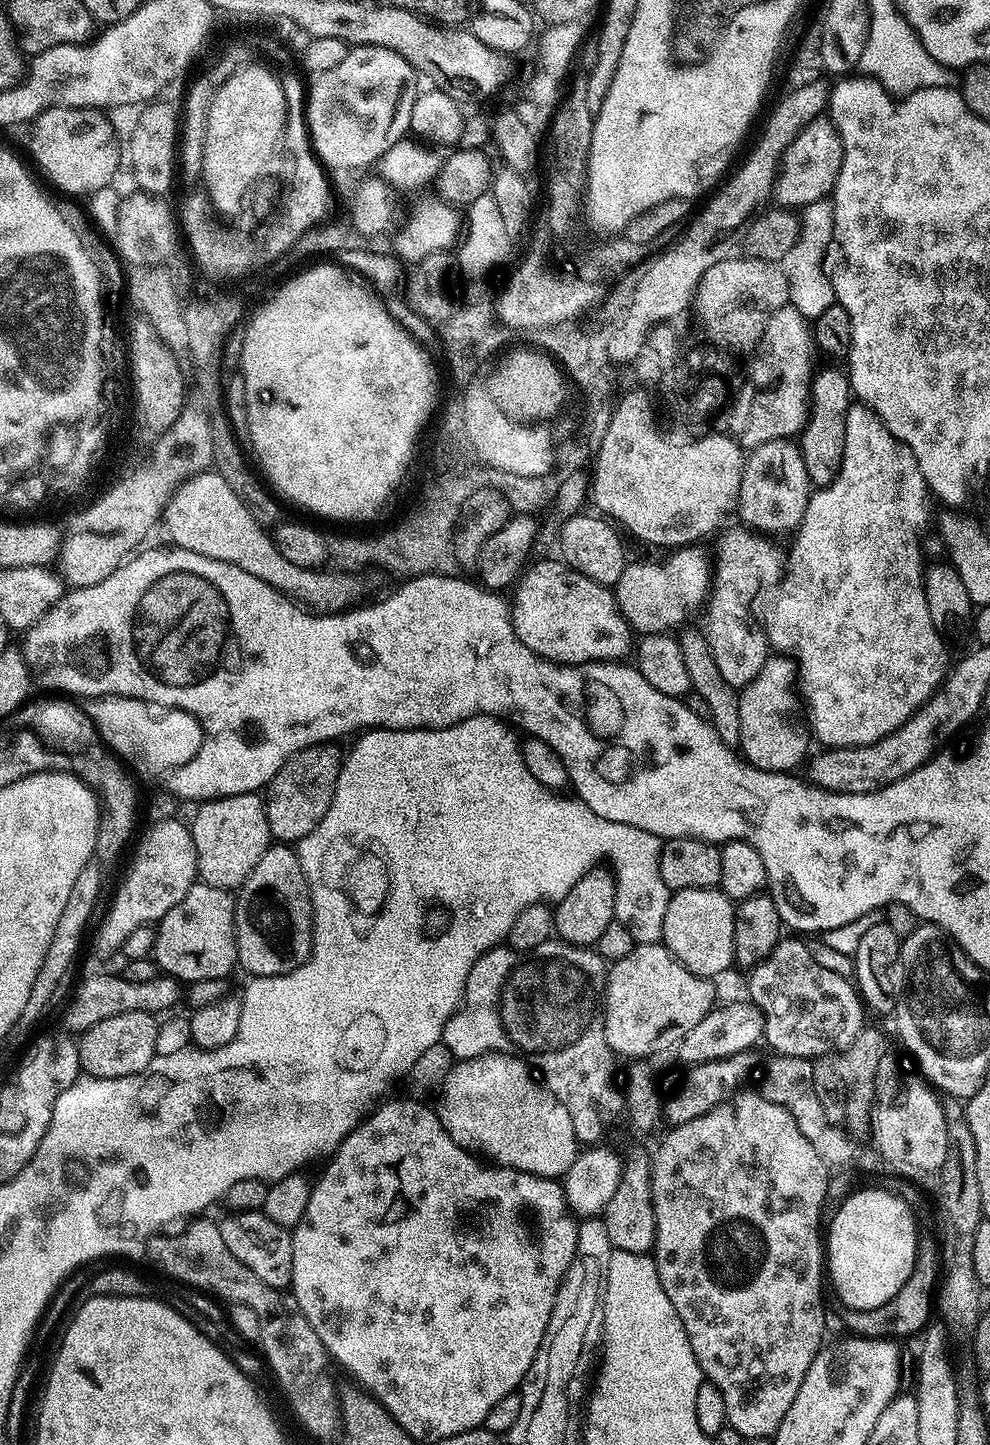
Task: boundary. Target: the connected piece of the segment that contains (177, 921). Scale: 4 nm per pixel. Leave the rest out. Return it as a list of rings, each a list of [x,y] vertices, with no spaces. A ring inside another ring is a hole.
[[[197,882],[186,890],[186,898],[174,906],[155,925],[156,941],[152,956],[161,973],[177,982],[191,982],[202,979],[225,979],[230,977],[232,967],[237,967],[236,959],[236,896],[229,889]]]

